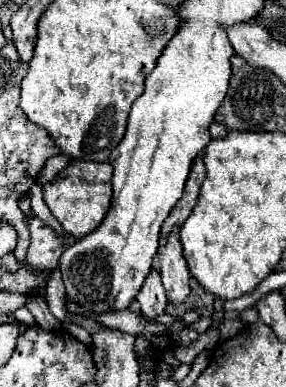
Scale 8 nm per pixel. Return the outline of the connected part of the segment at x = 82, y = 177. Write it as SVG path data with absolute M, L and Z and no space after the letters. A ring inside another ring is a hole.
M72 160L62 172L58 172L58 176L50 184L44 186L44 202L70 238L80 240L96 230L96 226L100 226L112 198L110 178L112 166L108 162Z

